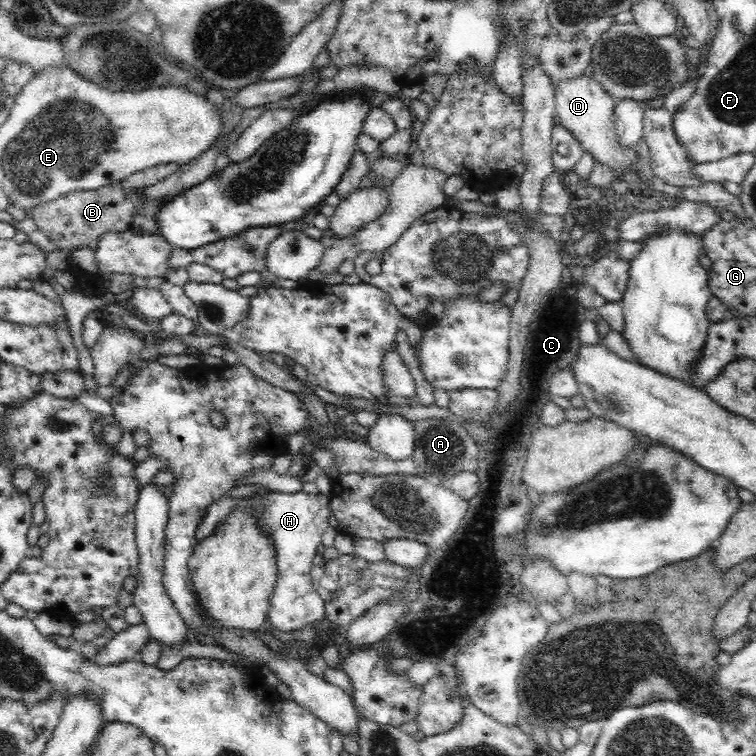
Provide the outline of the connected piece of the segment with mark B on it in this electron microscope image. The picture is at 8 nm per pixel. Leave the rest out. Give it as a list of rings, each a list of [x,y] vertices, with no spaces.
[[[115,185],[102,186],[98,190],[72,191],[56,200],[41,202],[33,211],[36,226],[46,236],[58,245],[58,250],[70,255],[82,246],[87,246],[93,252],[96,250],[101,234],[110,231],[126,232],[130,230],[137,235],[158,234],[155,225],[155,212],[170,198],[160,204],[152,204],[143,200],[139,190],[123,192]]]

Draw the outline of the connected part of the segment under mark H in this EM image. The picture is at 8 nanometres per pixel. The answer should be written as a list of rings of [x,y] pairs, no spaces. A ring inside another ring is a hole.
[[[271,492],[261,497],[226,497],[210,506],[208,516],[198,526],[195,538],[200,544],[214,537],[222,522],[232,516],[235,510],[249,516],[255,522],[258,531],[270,541],[276,559],[277,579],[270,595],[266,624],[262,630],[267,633],[272,644],[277,644],[283,639],[281,635],[289,637],[308,623],[325,620],[325,602],[314,588],[311,570],[314,568],[312,558],[316,556],[316,548],[321,545],[322,537],[329,526],[329,500],[328,496],[305,492]]]

